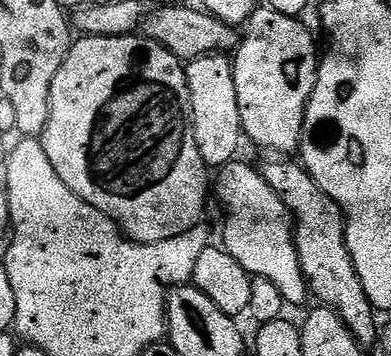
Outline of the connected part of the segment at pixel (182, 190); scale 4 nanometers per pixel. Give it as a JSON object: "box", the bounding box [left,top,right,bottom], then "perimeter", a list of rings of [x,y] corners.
{"box":[42,35,210,245],"perimeter":[[[143,35],[81,36],[73,40],[72,50],[66,55],[62,67],[58,67],[58,75],[54,75],[54,83],[50,91],[50,119],[42,134],[46,159],[50,159],[58,179],[62,179],[62,183],[66,183],[66,187],[70,187],[74,195],[90,203],[90,207],[102,211],[111,221],[120,226],[129,241],[137,241],[139,245],[153,245],[162,243],[166,239],[174,239],[178,235],[186,235],[186,231],[190,231],[205,220],[204,208],[208,205],[208,197],[210,201],[210,169],[204,164],[202,155],[198,151],[198,143],[194,139],[190,87],[186,83],[184,70],[185,66],[179,57],[174,56],[169,49],[162,47],[157,41],[151,41],[149,37]]]}

